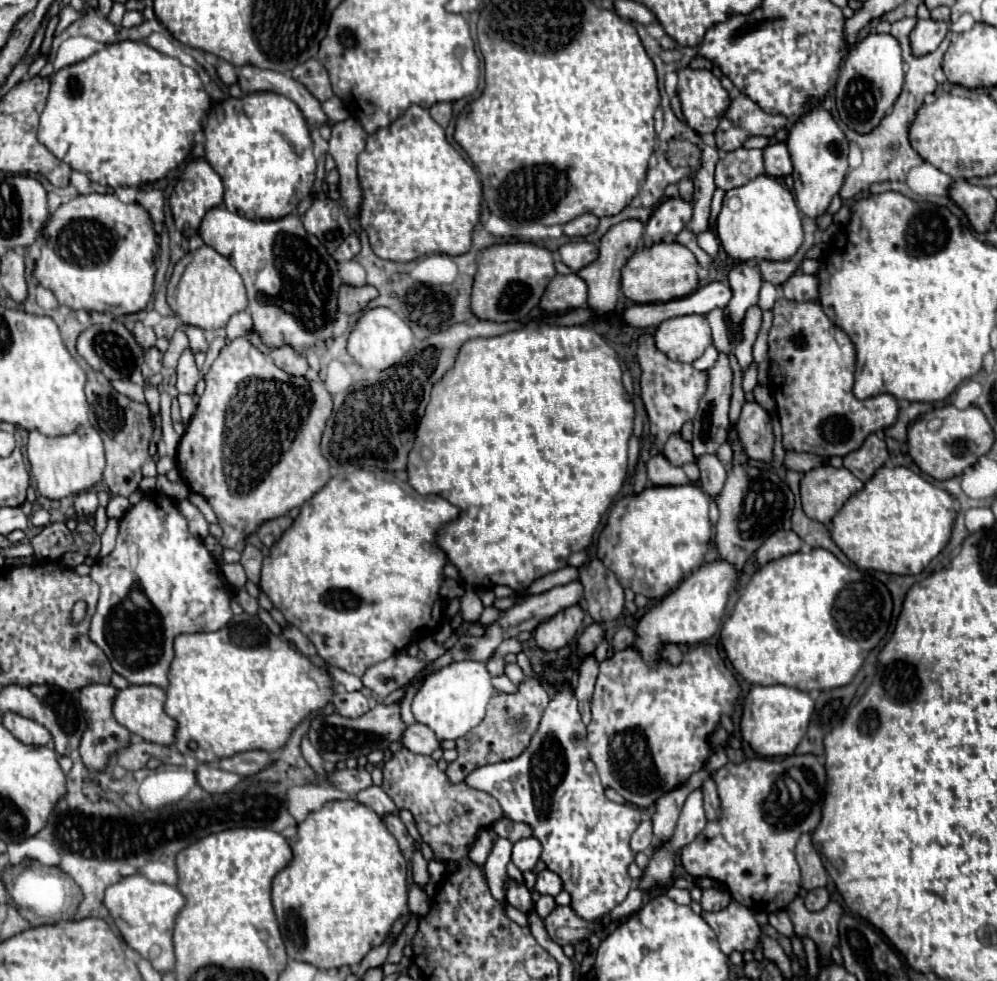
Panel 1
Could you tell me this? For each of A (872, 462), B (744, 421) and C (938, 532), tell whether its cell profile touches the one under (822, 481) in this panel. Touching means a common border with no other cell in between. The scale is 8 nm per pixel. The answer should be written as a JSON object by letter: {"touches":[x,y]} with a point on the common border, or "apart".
{"A":{"touches":[853,474]},"B":"apart","C":{"touches":[844,503]}}

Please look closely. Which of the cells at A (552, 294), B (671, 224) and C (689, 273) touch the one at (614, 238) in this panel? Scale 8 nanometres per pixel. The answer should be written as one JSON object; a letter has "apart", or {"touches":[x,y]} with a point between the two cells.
{"A":{"touches":[587,286]},"B":{"touches":[642,234]},"C":{"touches":[624,265]}}

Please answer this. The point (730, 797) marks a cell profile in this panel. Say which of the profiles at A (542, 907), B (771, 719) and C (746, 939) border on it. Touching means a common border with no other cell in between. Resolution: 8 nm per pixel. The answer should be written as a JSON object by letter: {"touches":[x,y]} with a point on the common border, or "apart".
{"A":"apart","B":{"touches":[776,756]},"C":{"touches":[743,905]}}

